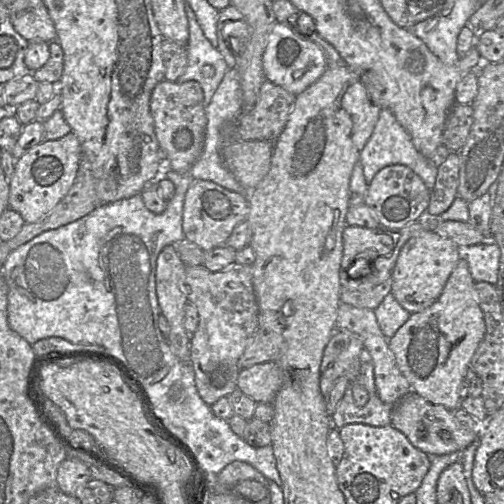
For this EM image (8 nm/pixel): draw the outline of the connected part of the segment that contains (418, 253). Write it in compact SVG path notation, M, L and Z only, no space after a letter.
M433 231L419 232L407 241L400 251L392 271L391 293L410 314L424 311L440 297L461 257L462 249L451 239Z

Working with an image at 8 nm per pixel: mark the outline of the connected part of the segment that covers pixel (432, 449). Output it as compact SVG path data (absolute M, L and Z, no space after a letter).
M410 392L396 403L392 410L391 424L401 431L415 447L430 456L462 452L472 443L479 441L483 427L483 424L478 430L461 427L455 418L454 411L431 403L416 392Z

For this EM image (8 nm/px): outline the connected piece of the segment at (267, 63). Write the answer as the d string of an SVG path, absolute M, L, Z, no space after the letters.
M276 22L269 34L262 56L266 80L297 96L315 83L327 70L327 60L322 49L314 42L299 37L289 26Z

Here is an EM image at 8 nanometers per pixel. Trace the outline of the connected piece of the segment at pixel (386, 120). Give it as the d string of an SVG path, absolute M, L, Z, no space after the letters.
M389 109L381 110L374 131L360 154L360 163L363 166L365 180L368 185L381 169L395 164L411 168L423 180L430 191L433 190L438 175L438 166L417 150L410 134Z

